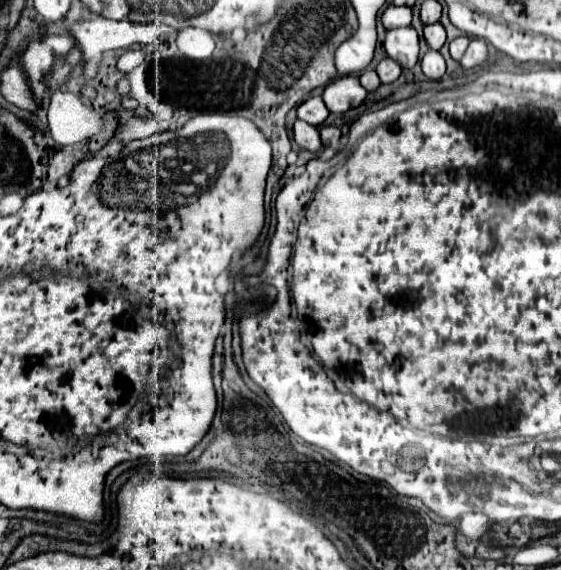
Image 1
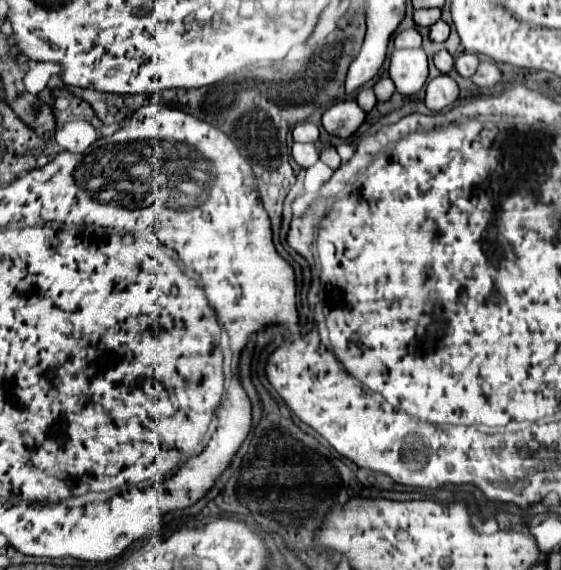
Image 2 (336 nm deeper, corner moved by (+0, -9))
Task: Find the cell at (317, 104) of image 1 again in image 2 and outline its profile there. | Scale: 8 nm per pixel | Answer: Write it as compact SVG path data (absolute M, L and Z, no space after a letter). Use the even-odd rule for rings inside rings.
M305 121L305 123L299 123L295 129L293 129L293 139L299 141L299 143L311 143L311 141L317 141L319 139L319 129Z

